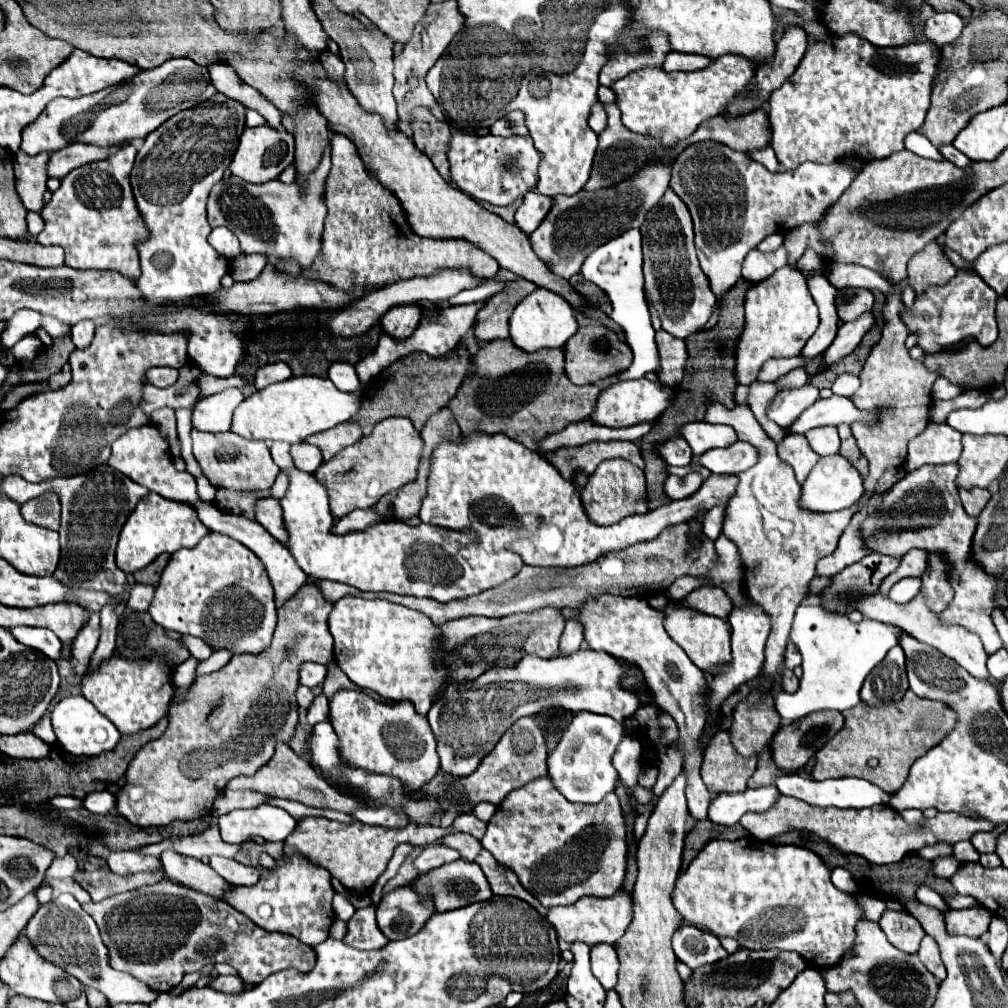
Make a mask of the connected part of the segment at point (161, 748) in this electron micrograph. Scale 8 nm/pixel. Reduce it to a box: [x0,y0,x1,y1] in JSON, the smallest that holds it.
[117,583,333,827]

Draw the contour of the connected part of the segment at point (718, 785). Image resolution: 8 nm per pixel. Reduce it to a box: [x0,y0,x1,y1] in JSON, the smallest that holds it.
[701,729,757,793]

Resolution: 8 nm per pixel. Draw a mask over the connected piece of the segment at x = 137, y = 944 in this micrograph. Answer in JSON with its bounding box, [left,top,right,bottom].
[83,881,315,993]

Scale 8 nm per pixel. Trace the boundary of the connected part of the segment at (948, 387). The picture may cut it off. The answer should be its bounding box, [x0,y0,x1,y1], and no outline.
[933,377,959,399]

